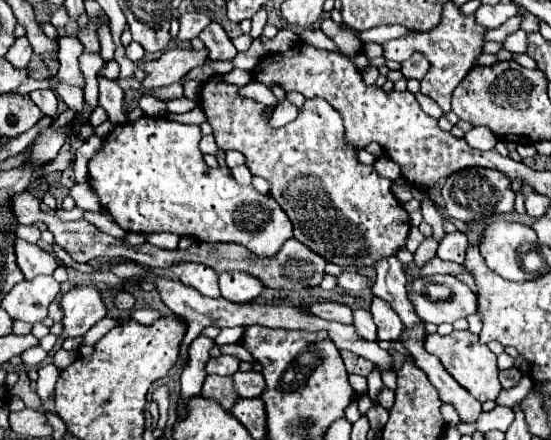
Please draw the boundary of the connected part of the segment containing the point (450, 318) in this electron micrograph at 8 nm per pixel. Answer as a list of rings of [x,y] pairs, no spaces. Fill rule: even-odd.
[[[431,275],[431,277],[417,277],[409,283],[409,301],[415,307],[415,313],[427,323],[453,323],[455,319],[467,317],[477,309],[477,297],[461,281],[453,275]],[[439,283],[451,289],[451,297],[445,301],[429,301],[425,297],[425,285]]]

